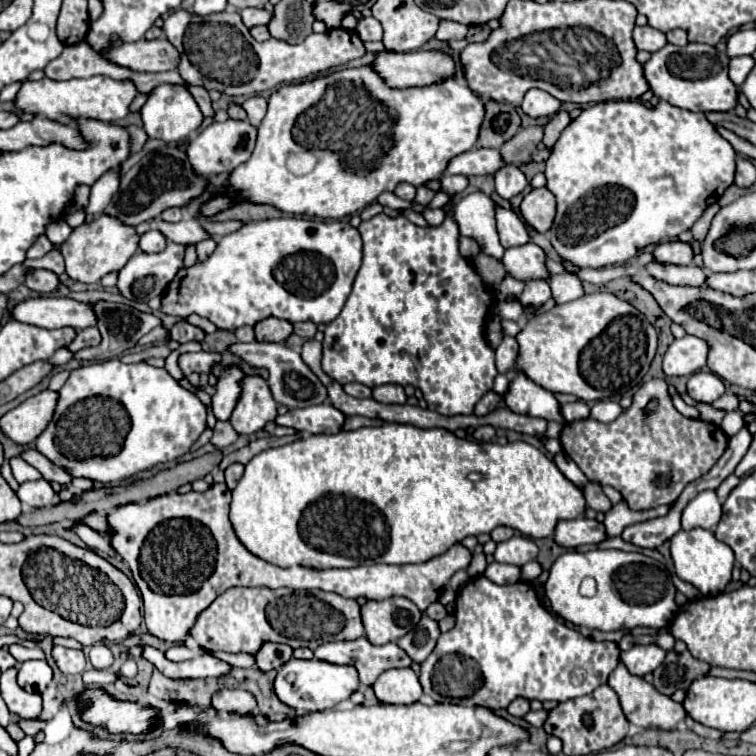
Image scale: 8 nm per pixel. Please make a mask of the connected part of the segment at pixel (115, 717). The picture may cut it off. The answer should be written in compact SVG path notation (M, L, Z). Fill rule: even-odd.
M85 688L75 696L75 702L79 706L79 718L91 726L105 728L109 734L149 734L157 728L159 720L159 708L155 706L143 706L139 702L127 702L127 700L117 700L113 698L107 690L103 688Z

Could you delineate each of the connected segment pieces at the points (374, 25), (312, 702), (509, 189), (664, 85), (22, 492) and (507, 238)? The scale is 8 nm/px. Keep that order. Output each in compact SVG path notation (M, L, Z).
M369 16L369 18L361 18L359 20L357 34L361 38L381 38L383 36L383 30L381 30L381 24L373 16Z
M291 658L283 668L277 672L275 678L275 694L277 698L293 708L295 712L315 712L315 710L329 710L339 702L347 700L359 688L357 670L353 666L337 666L321 660L297 660Z
M507 164L503 166L501 170L495 172L495 188L497 188L497 194L505 200L511 200L513 196L521 194L527 186L527 178L525 174L513 166L513 164Z
M693 42L685 48L667 44L659 52L653 52L651 60L643 68L655 96L677 108L691 112L729 112L739 102L739 88L731 84L731 78L727 76L729 56L709 44Z
M35 480L35 482L23 482L17 490L17 496L25 508L51 508L53 506L53 488L47 480Z
M495 204L495 220L497 220L497 232L499 232L503 248L521 246L521 244L529 242L525 222L511 208L507 210L507 208Z

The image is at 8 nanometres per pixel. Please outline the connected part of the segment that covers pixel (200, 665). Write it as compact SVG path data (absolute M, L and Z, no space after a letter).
M147 645L143 646L141 656L149 660L167 678L209 678L209 676L219 678L219 676L227 676L227 672L231 672L233 668L231 664L209 654L201 654L185 662L169 662L163 656L163 652Z

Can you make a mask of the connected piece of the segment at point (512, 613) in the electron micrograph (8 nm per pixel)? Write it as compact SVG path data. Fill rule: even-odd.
M485 576L475 578L477 580L469 580L457 594L455 628L441 634L435 650L421 664L419 680L425 694L433 700L447 698L461 702L471 696L471 704L499 710L507 708L517 696L541 702L565 702L585 696L607 682L619 662L615 642L597 642L565 626L539 604L535 588L527 582L499 586ZM445 654L461 654L473 658L475 664L473 660L445 662Z

